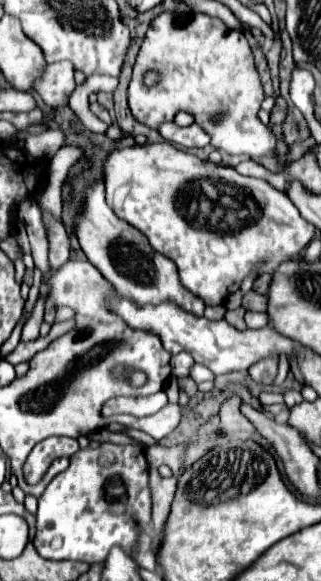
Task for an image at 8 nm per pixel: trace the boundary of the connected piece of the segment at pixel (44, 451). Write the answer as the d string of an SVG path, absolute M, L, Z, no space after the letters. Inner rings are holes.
M46 438L40 444L34 446L30 456L26 459L23 471L28 484L38 484L42 480L46 468L56 458L70 458L74 452L78 452L78 442L74 438Z

